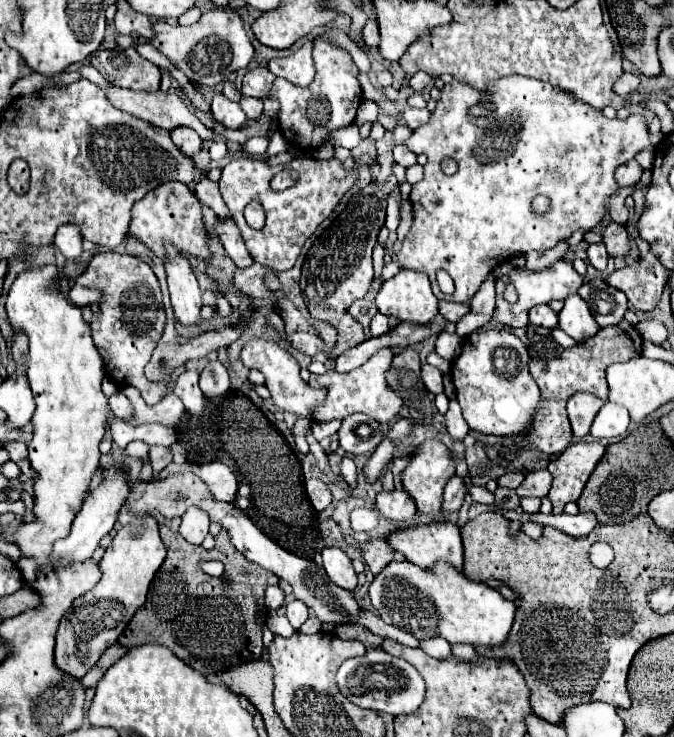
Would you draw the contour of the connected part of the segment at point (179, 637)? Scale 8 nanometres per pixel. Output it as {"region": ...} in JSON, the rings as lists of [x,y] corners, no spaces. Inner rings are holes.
{"region":[[[163,525],[161,539],[167,547],[167,559],[151,583],[145,605],[133,615],[117,643],[125,649],[163,645],[203,677],[219,675],[231,667],[259,659],[267,617],[263,597],[269,585],[279,585],[279,579],[267,569],[245,561],[245,557],[233,549],[227,531],[219,533],[219,545],[211,551],[187,543],[179,533],[169,531]],[[209,559],[217,559],[225,565],[223,579],[201,571],[199,561]]]}

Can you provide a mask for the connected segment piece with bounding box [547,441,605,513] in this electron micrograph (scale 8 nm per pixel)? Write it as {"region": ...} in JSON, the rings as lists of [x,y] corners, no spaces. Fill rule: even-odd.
{"region":[[[579,441],[549,461],[547,469],[553,475],[553,485],[547,497],[553,503],[553,513],[563,513],[565,503],[577,502],[603,455],[605,447],[601,443]]]}

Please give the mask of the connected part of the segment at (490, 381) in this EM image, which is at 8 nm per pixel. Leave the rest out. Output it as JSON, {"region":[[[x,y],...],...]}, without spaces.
{"region":[[[507,329],[475,331],[465,339],[461,355],[453,361],[451,377],[469,429],[509,437],[529,433],[541,403],[541,391],[529,373],[529,361],[527,347]]]}

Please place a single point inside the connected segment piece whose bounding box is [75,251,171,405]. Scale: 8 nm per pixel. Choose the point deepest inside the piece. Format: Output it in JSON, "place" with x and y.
{"place":[129,322]}

